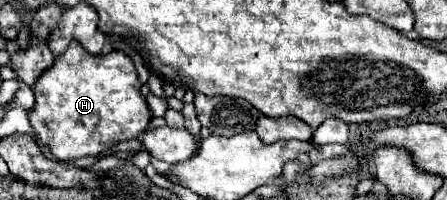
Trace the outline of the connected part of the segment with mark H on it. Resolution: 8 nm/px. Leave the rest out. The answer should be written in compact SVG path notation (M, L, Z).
M71 43L65 53L61 53L51 67L47 67L35 81L33 93L35 93L35 105L29 111L29 123L35 129L37 137L43 145L49 147L49 151L59 161L79 159L87 155L99 155L105 153L111 145L127 141L143 133L149 125L149 109L145 105L145 99L141 97L141 83L137 79L133 61L123 51L111 51L109 55L91 55L89 59L83 59L87 51L79 43Z

